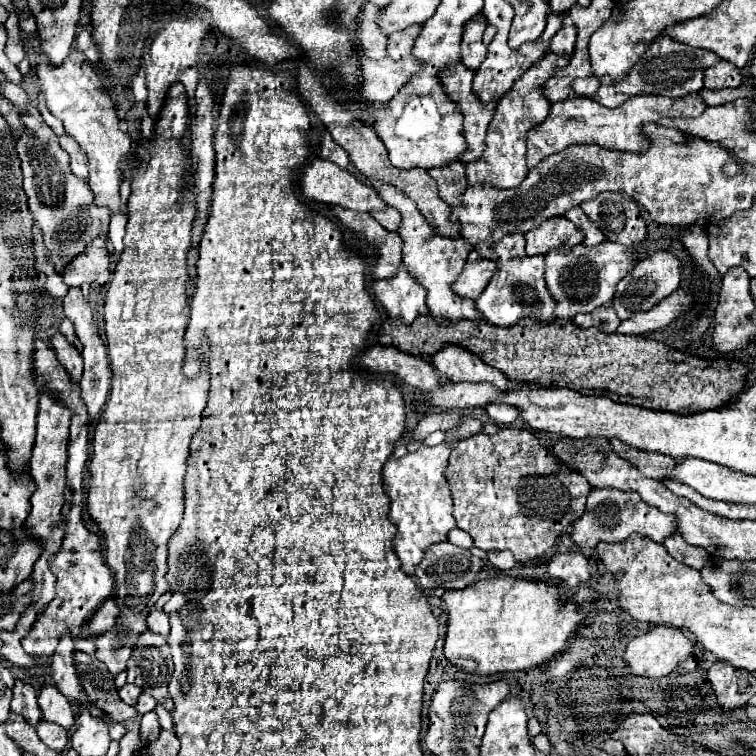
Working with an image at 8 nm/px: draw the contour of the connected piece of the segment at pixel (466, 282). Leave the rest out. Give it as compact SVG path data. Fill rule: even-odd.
M471 250L463 266L463 272L455 280L455 286L451 288L455 294L461 294L461 298L475 300L485 290L485 284L487 280L491 280L495 270L497 270L497 264L493 260L481 258L477 256L477 250Z

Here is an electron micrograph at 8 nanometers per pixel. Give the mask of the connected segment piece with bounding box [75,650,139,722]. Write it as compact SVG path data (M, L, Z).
M77 650L75 668L77 668L77 676L79 676L81 686L87 692L89 700L99 710L103 710L107 716L111 716L113 722L127 722L127 720L139 718L139 712L119 698L117 688L113 684L113 676L105 668L105 664L101 664L97 658L89 658L87 654Z

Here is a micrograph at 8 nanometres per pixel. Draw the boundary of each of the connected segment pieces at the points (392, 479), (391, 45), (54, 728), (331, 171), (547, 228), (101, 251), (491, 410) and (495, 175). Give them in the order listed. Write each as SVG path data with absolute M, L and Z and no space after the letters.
M447 442L439 446L421 446L417 452L409 452L403 458L389 458L383 468L383 486L391 500L389 518L397 524L395 552L403 564L417 566L431 544L445 542L455 528L453 498L445 470L449 464L451 446Z
M413 24L401 32L395 32L389 36L389 42L387 42L387 54L393 58L393 60L403 60L403 58L409 58L411 52L413 52L413 44L415 44L415 38L419 36L419 30L421 26Z
M41 720L37 726L37 734L39 734L39 738L49 746L49 748L53 748L53 750L65 750L65 746L67 746L67 730L65 728L61 728L61 726L57 726L57 724L53 724L53 722L47 722L47 720Z
M315 158L307 166L307 170L301 176L301 190L311 200L325 202L325 204L335 204L335 206L343 206L343 208L357 210L357 212L371 212L371 210L383 210L383 208L387 208L387 204L379 198L379 194L375 192L373 186L361 184L361 180L357 180L349 170L343 170L337 164L333 164L329 160L323 160L323 158Z
M555 216L545 220L539 228L533 228L531 232L527 232L525 240L527 240L527 246L525 246L527 254L535 256L535 254L545 254L555 246L579 244L583 236L581 232L577 232L577 228L573 228L569 220L565 220L563 216Z
M89 246L77 260L61 272L63 282L67 286L81 286L83 282L99 282L100 286L107 284L110 278L110 256L105 248Z
M499 402L489 404L485 410L495 424L511 424L519 416L519 408L509 404L499 404Z
M547 52L541 60L537 60L537 64L533 64L533 68L529 68L529 72L525 72L525 76L515 80L513 88L497 102L495 116L489 124L487 138L485 138L485 146L487 146L485 154L481 156L481 160L467 164L469 186L483 184L483 186L493 186L493 188L515 188L517 184L521 184L525 180L525 176L529 172L525 166L527 132L531 128L535 128L537 124L541 124L549 114L549 102L541 96L541 84L549 76L553 76L555 72L565 68L565 64L569 64L569 60L571 60L569 54L559 56L559 54Z

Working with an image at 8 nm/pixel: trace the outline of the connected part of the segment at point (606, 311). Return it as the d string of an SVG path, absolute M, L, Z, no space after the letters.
M601 306L601 308L595 308L589 314L577 314L573 318L573 322L579 328L597 328L605 334L613 334L619 326L619 318L617 318L613 306Z

